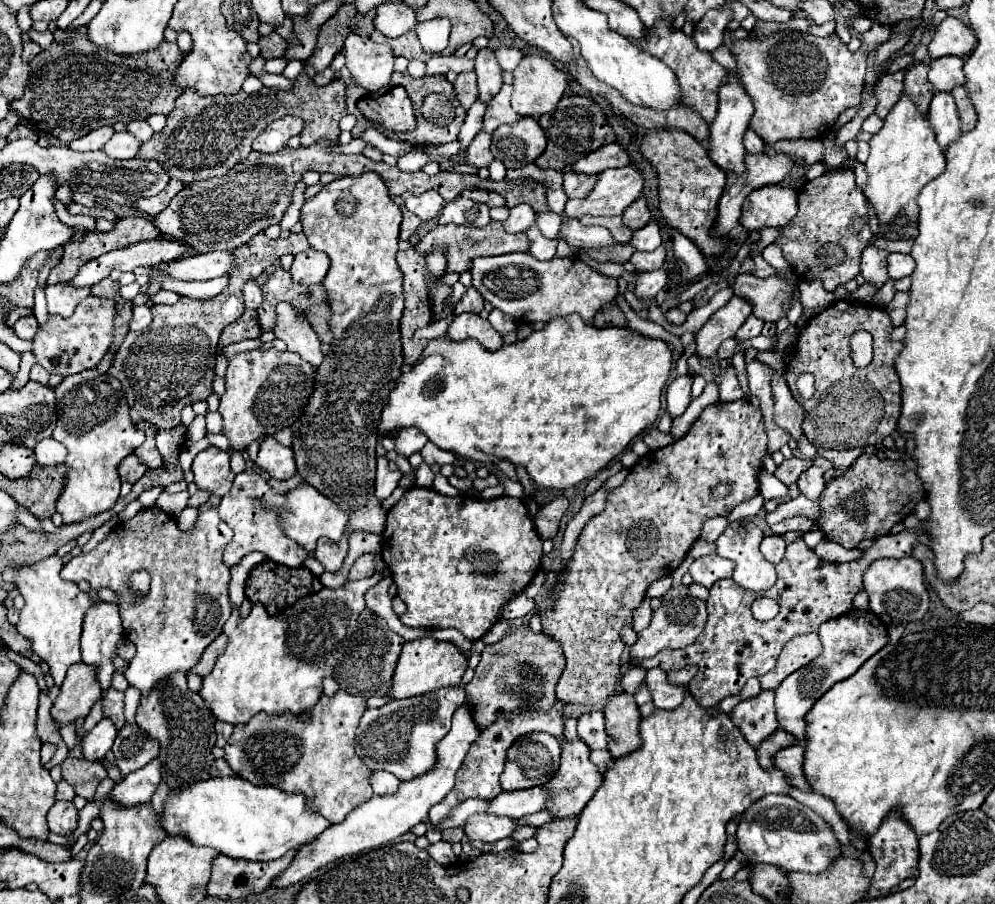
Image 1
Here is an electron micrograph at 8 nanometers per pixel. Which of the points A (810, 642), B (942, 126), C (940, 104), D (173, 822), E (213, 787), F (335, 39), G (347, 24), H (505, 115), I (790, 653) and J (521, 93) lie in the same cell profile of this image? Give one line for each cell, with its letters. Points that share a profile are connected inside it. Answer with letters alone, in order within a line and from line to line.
A I
B C
D E
F G
H
J

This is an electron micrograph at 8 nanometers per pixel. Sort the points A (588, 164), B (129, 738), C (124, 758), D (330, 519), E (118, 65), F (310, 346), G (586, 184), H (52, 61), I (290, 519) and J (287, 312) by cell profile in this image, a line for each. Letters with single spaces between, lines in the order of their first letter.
A
B C
D I
E H
F J
G

